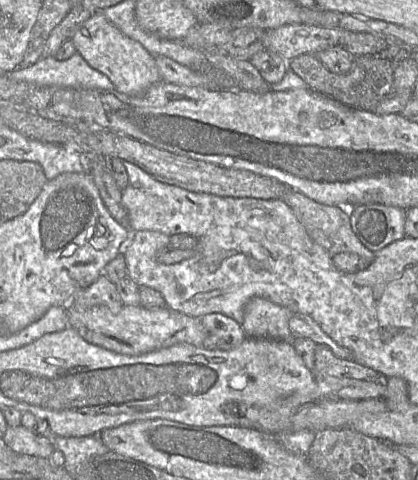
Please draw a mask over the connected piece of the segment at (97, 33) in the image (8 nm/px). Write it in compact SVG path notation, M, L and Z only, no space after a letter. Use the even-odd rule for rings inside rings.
M100 10L93 12L88 20L79 25L70 39L87 63L105 74L120 93L138 95L162 81L155 57L138 42L123 34Z

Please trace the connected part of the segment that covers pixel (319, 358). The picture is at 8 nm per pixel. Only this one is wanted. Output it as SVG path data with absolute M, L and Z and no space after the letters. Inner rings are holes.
M316 345L312 372L316 379L332 377L337 380L357 380L381 385L386 385L388 381L384 374L354 360L341 359L323 345Z

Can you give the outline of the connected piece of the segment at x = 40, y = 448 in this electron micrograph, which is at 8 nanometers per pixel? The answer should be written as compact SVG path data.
M22 425L8 426L3 441L15 454L50 458L55 451L51 436L35 434Z

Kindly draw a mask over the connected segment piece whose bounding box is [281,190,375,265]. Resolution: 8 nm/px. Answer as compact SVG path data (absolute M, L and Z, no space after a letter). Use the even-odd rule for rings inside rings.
M288 190L281 200L291 208L310 238L332 256L341 252L351 252L362 257L368 265L373 262L375 253L366 248L352 230L349 209L316 202L293 190Z

